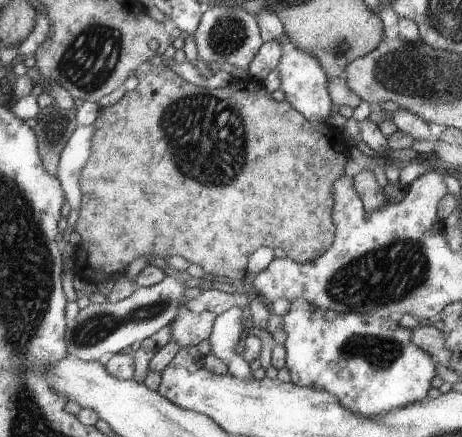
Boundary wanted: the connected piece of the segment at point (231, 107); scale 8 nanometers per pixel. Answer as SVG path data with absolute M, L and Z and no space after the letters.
M149 61L139 64L133 75L137 78L137 85L121 96L113 106L100 109L97 118L93 121L93 137L89 162L81 168L79 174L80 202L79 218L74 231L79 235L79 244L73 250L72 271L83 281L97 284L108 279L114 280L124 273L129 263L137 256L159 256L166 259L171 254L185 258L188 263L199 265L205 276L211 279L227 278L231 283L239 283L246 273L249 257L260 247L271 249L281 248L288 260L299 264L311 262L325 254L335 238L335 224L332 220L332 208L335 206L333 184L341 176L345 176L344 166L349 157L349 147L345 145L341 129L334 128L327 122L312 122L293 109L289 102L276 102L270 98L264 86L248 77L233 78L224 88L202 88L193 86L177 76L167 66L151 66Z

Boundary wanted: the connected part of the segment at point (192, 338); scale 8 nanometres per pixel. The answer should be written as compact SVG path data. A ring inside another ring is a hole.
M186 304L181 306L178 312L177 317L169 324L169 342L187 347L198 345L209 337L215 314L188 307Z

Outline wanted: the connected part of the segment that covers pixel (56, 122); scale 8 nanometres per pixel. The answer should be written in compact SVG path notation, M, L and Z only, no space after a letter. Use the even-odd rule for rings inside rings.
M54 106L43 110L35 118L37 124L32 130L36 133L40 146L41 162L55 176L61 150L75 130L73 112Z

